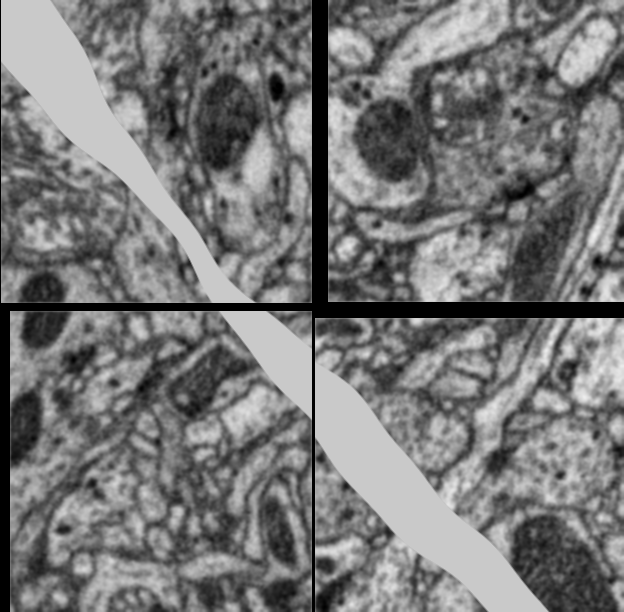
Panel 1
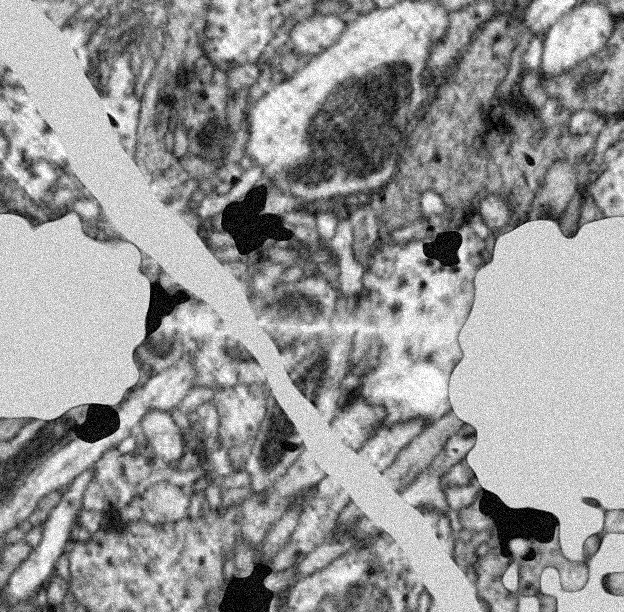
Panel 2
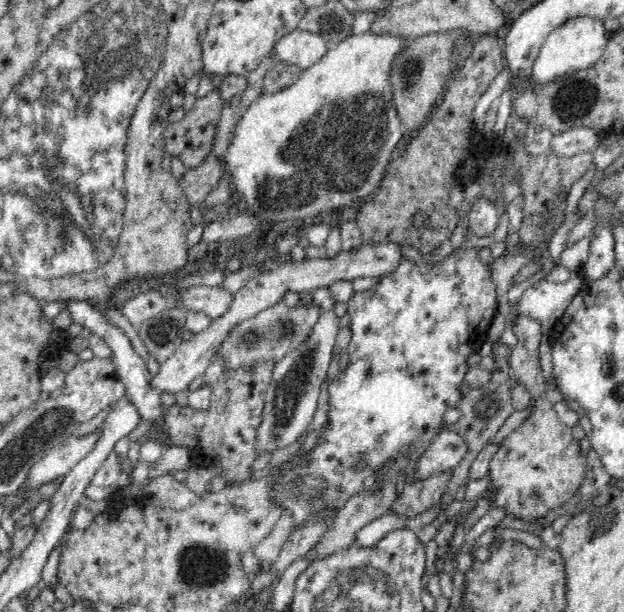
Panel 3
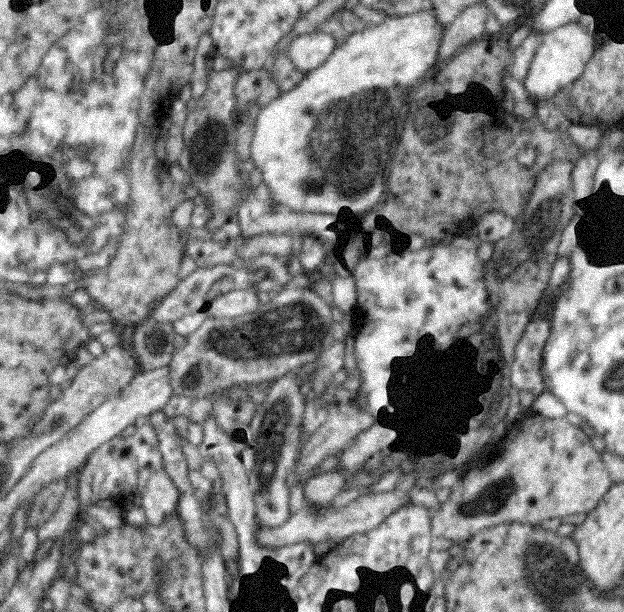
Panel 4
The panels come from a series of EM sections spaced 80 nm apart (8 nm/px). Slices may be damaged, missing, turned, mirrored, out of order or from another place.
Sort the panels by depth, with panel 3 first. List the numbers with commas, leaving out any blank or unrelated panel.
3, 2, 4, 1

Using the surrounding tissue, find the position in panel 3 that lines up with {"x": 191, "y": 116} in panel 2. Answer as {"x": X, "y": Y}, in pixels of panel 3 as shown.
{"x": 188, "y": 128}

